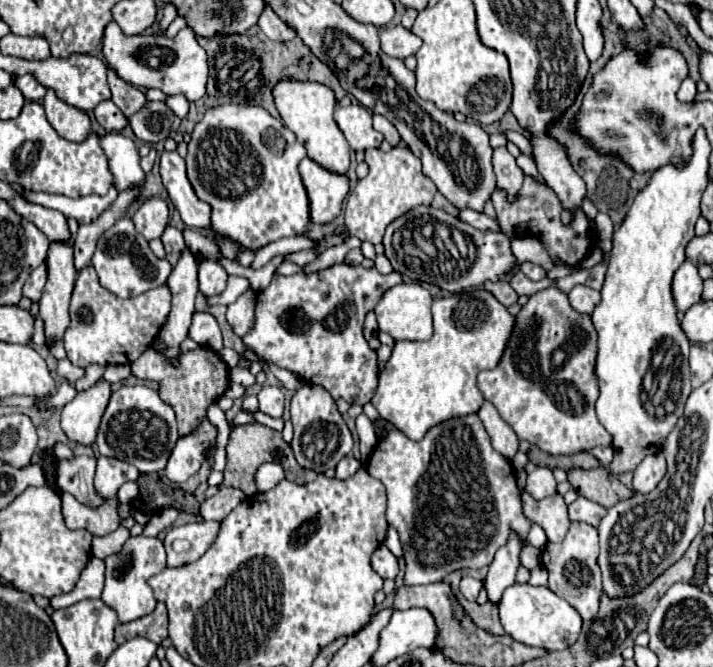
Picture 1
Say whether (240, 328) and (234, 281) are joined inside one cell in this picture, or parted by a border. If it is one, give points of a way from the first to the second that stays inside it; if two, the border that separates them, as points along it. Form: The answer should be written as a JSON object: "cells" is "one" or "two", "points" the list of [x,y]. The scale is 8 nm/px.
{"cells":"two","points":[[227,307],[235,302],[241,294],[244,294],[251,288]]}

